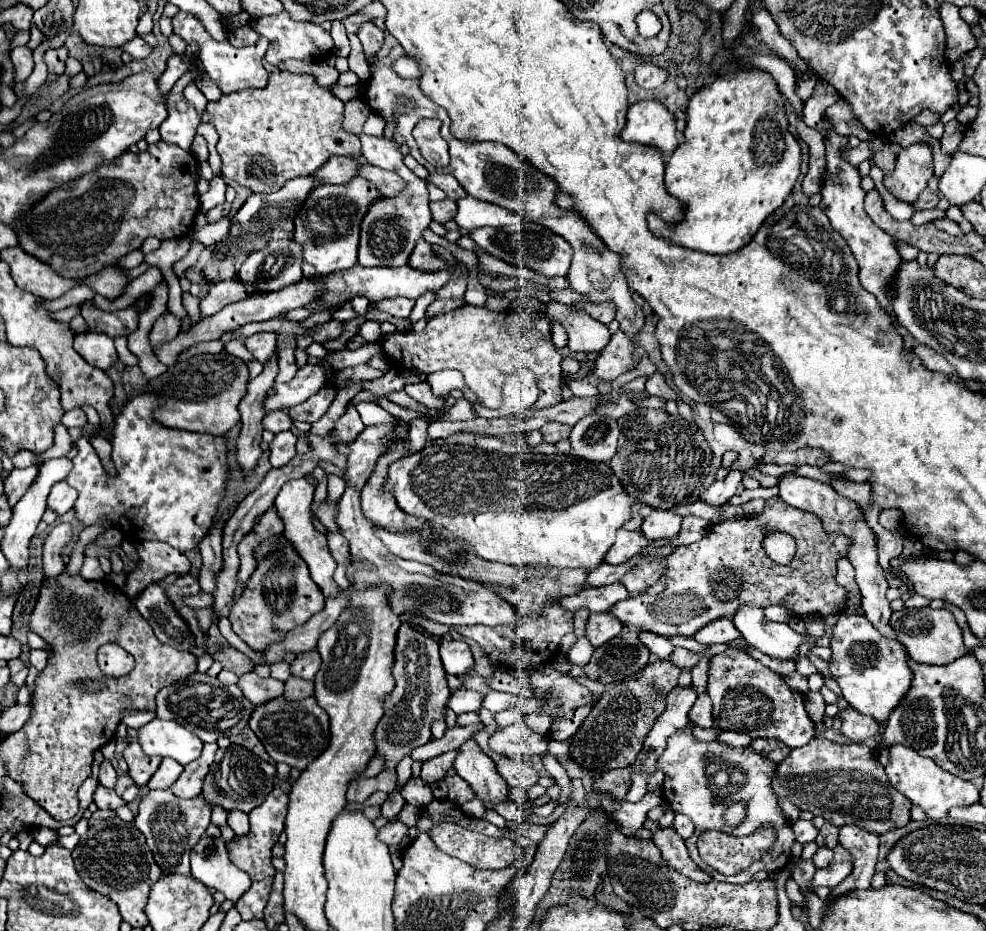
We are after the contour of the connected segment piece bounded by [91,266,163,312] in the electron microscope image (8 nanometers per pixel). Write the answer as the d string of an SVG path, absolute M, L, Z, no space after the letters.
M151 266L145 273L132 280L127 286L127 290L115 300L96 294L91 300L92 303L105 312L115 312L125 309L133 304L143 293L152 292L162 281L163 275L158 267Z

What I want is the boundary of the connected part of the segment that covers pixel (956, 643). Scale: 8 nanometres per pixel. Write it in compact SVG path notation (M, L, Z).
M913 607L913 609L903 609L897 615L893 615L891 625L895 627L895 631L899 635L899 641L907 647L907 651L911 653L911 657L917 663L947 665L967 653L967 647L963 645L961 629L951 611L931 609L931 607Z

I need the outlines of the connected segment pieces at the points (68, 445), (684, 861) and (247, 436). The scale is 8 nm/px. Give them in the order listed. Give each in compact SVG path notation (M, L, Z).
M57 425L54 431L53 447L47 449L47 453L39 453L37 459L35 459L35 461L37 461L35 465L41 465L43 461L47 461L47 459L51 459L51 457L63 457L63 455L67 455L72 448L73 443L67 427Z
M673 827L659 829L653 835L653 843L661 849L661 853L669 861L669 865L673 865L681 875L685 875L685 877L689 877L693 881L703 881L703 883L711 881L711 877L693 863L693 859L687 853L687 847L685 847L683 839L677 837Z
M273 353L273 361L269 361L263 371L249 381L249 391L243 397L239 411L241 411L241 435L237 439L237 461L245 471L255 469L257 459L261 457L261 433L263 425L261 419L265 415L265 399L267 391L273 387L275 377L277 377L279 365L277 365L277 353Z

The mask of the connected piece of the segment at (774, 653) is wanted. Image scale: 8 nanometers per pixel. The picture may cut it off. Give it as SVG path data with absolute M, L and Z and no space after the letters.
M741 607L733 623L749 645L781 661L797 661L797 649L807 640L807 635L796 633L787 623L767 621L757 607Z

